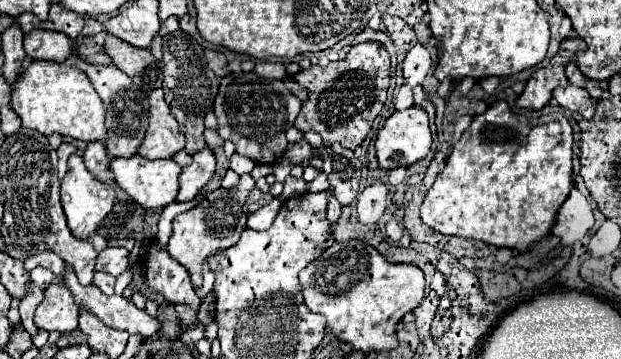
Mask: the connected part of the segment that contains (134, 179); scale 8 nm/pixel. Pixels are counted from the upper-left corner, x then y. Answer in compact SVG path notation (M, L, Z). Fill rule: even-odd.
M140 154L130 158L112 158L110 162L116 184L144 208L164 208L178 196L178 174L182 168L174 160L148 160Z

